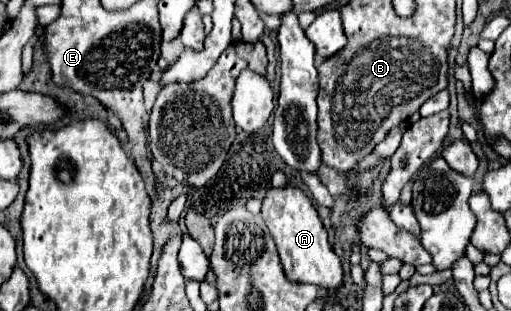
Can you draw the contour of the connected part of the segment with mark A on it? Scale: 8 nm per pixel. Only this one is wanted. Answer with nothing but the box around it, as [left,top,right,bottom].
[261,184,343,292]

